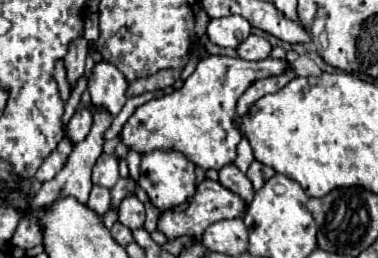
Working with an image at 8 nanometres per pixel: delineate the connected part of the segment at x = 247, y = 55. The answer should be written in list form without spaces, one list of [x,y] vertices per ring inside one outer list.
[[[255,34],[243,40],[237,48],[237,56],[243,60],[265,60],[269,58],[269,52],[271,52],[271,44],[265,38],[255,36]]]

